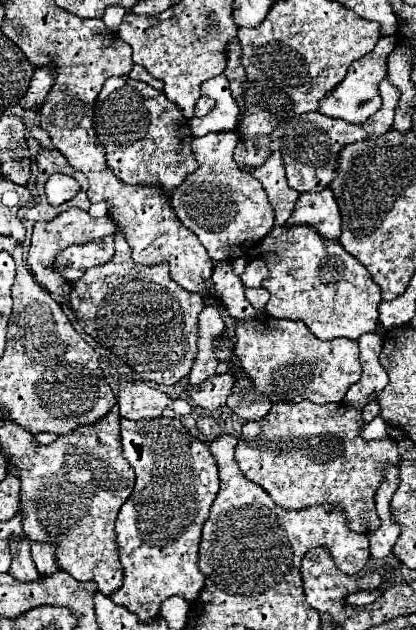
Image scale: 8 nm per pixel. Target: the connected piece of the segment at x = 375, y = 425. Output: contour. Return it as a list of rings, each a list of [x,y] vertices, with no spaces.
[[[368,422],[360,428],[360,436],[364,440],[384,440],[384,438],[388,438],[386,432],[388,432],[386,422]]]

